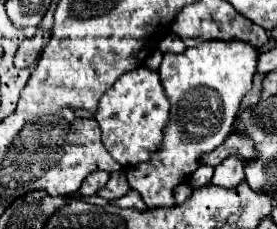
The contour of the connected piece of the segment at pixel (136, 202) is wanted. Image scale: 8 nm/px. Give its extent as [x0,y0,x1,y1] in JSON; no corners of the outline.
[112,190,146,210]

